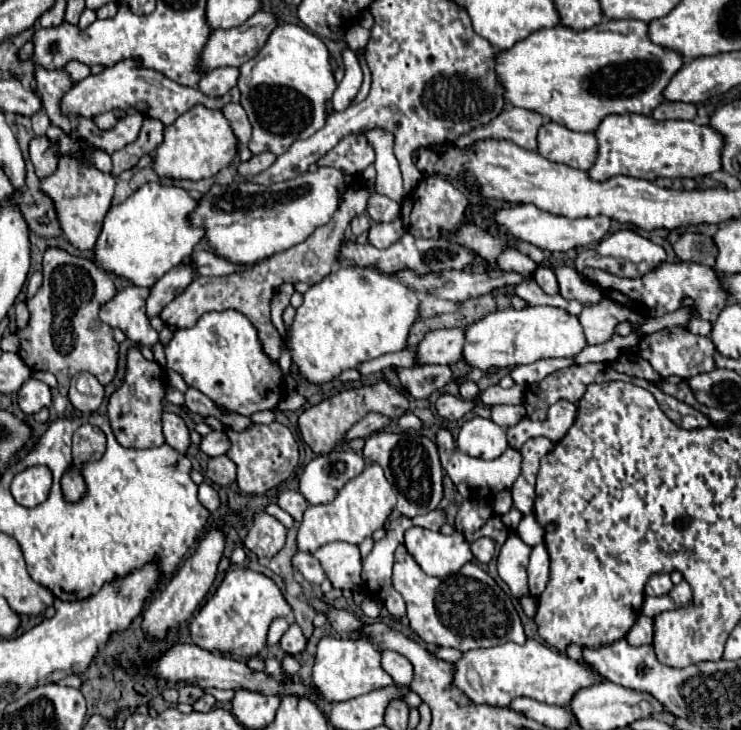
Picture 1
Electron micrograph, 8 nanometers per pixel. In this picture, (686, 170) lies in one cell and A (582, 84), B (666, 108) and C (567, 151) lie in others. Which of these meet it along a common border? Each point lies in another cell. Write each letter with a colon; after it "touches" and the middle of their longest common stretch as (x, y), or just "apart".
A: touches (620, 114)
B: touches (670, 119)
C: touches (596, 150)

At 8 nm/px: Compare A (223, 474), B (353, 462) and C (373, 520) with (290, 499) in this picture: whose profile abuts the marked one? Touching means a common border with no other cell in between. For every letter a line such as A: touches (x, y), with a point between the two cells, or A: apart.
A: apart
B: touches (302, 495)
C: touches (303, 514)

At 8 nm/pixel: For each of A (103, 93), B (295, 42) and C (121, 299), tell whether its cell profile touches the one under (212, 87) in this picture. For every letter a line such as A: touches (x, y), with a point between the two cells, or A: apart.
A: touches (214, 96)
B: touches (238, 76)
C: apart

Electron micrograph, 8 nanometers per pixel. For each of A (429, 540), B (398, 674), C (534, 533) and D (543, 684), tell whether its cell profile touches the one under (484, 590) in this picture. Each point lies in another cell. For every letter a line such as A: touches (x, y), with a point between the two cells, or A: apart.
A: touches (431, 574)
B: apart
C: apart
D: touches (496, 645)

